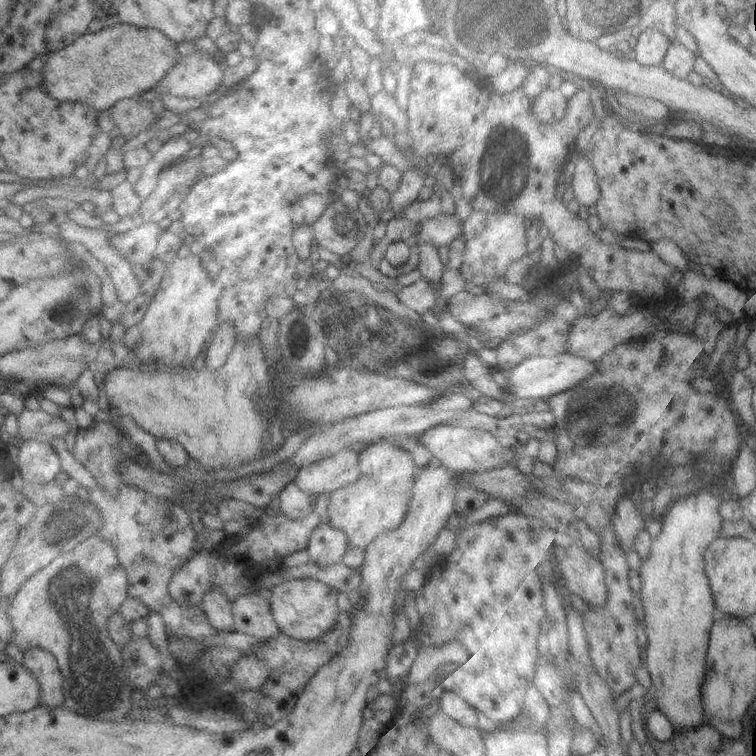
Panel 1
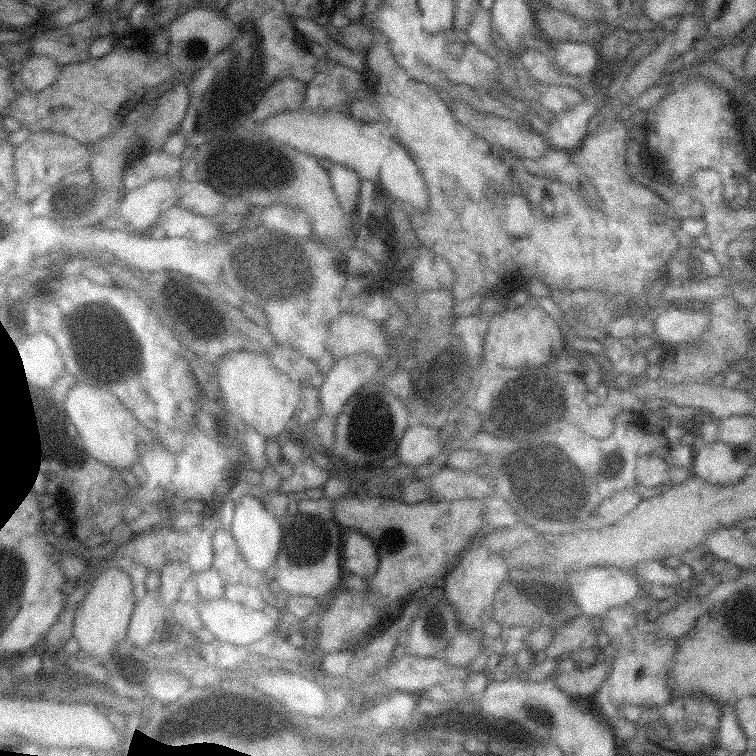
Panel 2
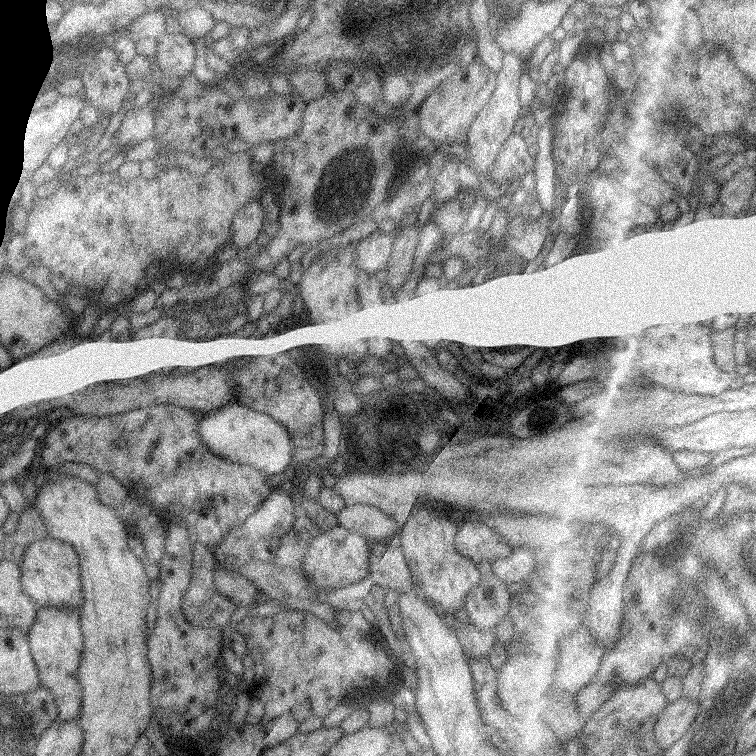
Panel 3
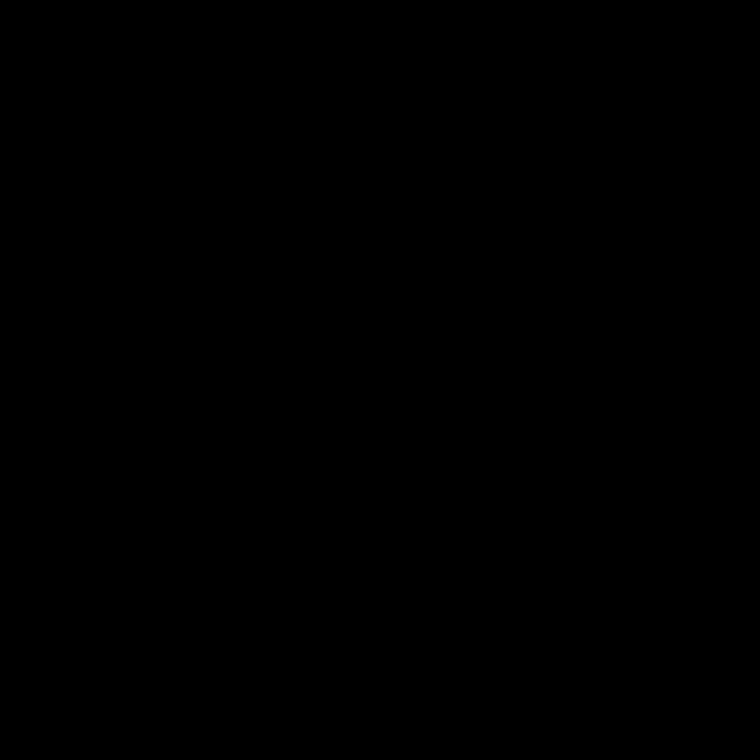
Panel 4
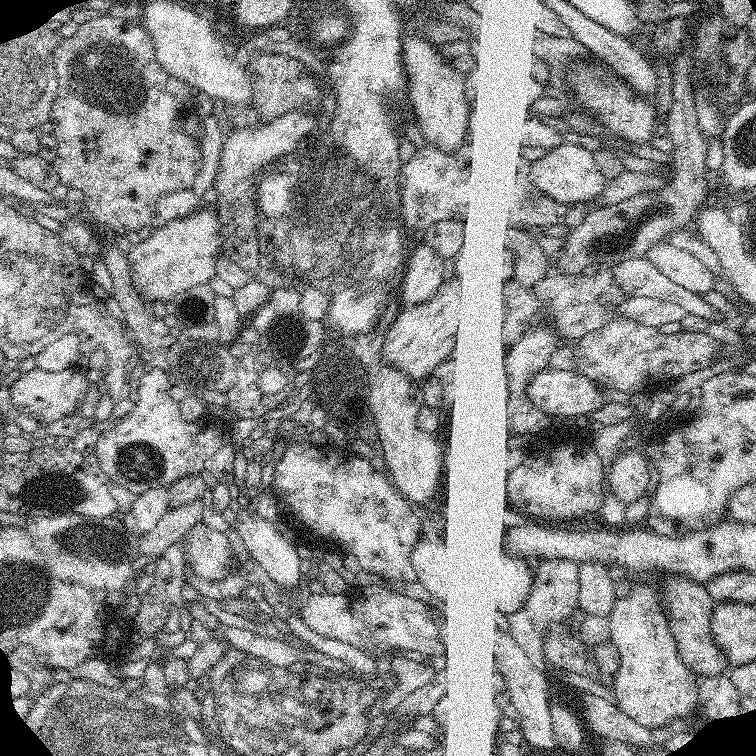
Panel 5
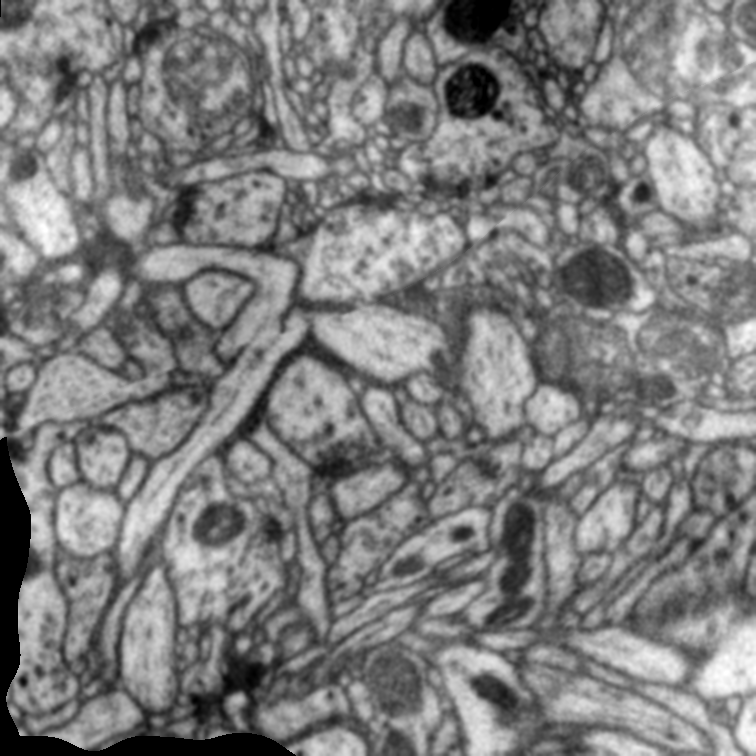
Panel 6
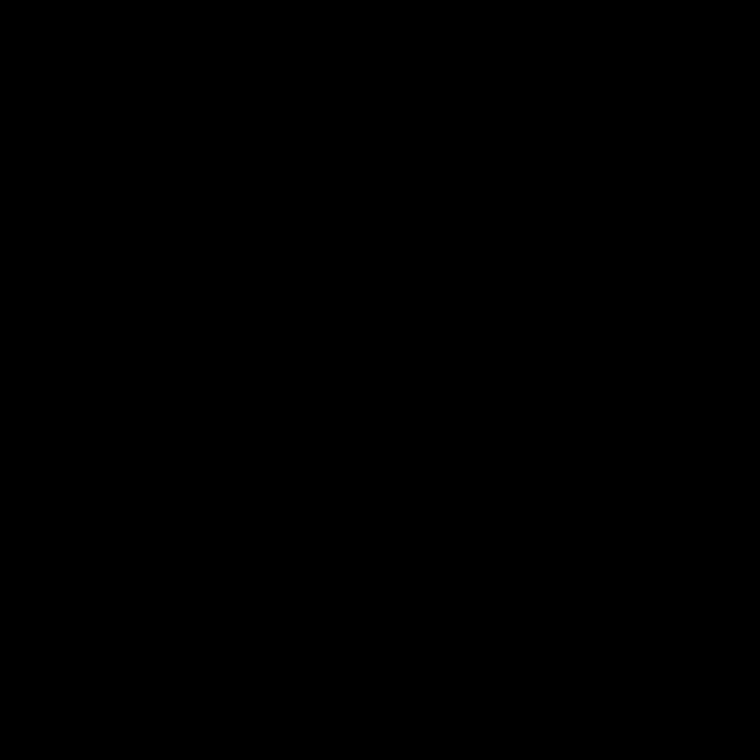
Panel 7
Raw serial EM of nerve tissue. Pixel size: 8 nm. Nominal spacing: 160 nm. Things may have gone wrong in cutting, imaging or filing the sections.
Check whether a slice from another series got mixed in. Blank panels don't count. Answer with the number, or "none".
2

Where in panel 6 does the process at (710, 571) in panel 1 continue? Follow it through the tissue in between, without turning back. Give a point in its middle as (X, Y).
(160, 423)

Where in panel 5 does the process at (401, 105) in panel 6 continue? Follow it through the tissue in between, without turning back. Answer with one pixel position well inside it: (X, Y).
(184, 492)

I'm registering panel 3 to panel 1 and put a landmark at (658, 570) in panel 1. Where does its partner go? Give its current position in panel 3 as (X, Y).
(124, 583)

